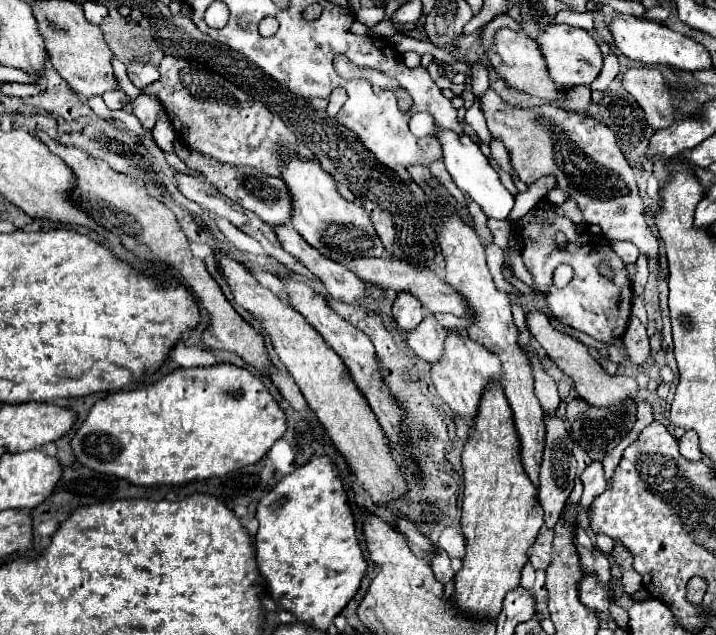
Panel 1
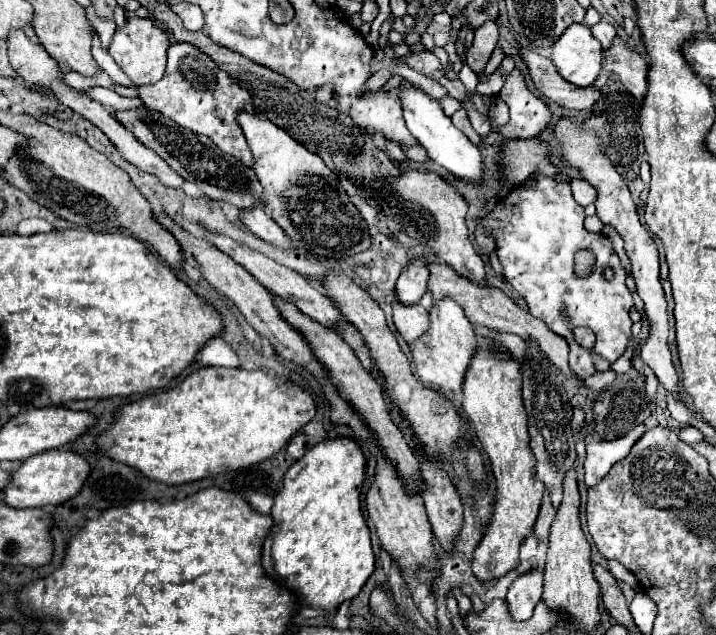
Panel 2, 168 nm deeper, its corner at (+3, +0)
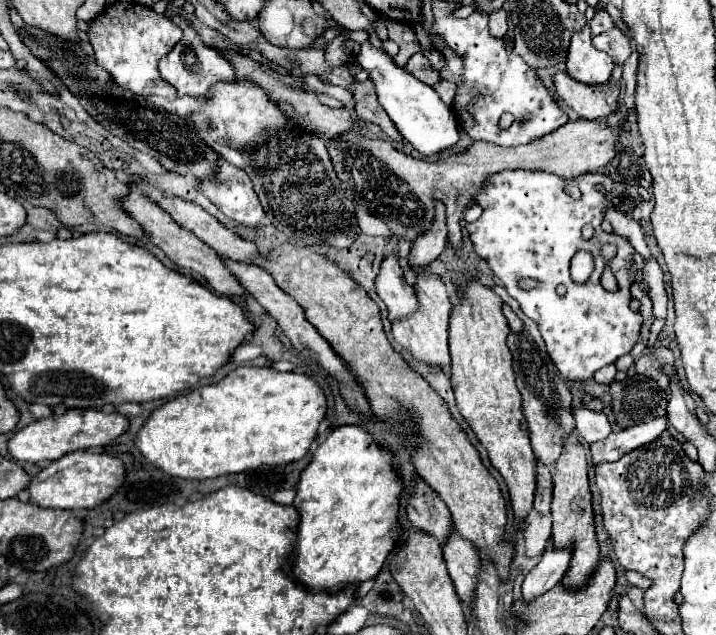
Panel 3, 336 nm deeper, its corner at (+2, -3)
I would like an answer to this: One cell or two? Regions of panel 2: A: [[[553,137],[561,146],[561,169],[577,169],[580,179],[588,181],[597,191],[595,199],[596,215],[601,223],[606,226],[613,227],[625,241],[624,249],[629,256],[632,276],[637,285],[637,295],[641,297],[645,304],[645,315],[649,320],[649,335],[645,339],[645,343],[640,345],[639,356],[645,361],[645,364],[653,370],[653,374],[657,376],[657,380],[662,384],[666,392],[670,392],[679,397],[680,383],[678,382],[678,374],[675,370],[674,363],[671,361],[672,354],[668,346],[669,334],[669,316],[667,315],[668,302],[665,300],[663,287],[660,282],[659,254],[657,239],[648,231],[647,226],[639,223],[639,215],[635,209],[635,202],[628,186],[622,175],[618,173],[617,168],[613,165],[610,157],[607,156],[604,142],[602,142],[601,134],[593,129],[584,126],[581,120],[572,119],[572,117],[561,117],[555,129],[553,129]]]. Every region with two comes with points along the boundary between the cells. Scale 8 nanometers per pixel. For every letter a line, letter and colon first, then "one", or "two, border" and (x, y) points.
A: one

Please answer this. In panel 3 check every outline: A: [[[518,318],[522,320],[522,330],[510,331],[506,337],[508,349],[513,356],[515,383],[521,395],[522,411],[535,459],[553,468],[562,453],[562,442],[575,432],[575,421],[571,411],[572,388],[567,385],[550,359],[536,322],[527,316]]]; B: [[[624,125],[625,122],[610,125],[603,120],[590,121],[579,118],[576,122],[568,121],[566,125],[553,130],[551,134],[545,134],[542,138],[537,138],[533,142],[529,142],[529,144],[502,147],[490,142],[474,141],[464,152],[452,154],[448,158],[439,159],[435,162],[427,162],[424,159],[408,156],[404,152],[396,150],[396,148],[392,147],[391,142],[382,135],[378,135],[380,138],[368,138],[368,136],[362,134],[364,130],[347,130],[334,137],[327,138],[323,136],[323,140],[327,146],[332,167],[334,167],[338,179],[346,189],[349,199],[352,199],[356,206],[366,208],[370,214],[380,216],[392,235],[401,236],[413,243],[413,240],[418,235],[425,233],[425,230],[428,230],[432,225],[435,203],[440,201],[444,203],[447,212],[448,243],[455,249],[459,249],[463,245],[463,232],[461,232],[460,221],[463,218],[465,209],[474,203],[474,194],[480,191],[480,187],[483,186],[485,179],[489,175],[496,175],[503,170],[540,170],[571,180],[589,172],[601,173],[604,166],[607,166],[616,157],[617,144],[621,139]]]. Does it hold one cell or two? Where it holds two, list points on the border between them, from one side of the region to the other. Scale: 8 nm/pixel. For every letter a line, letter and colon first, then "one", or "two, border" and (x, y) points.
A: one
B: one

